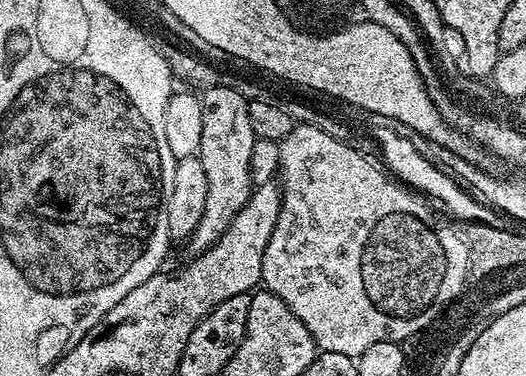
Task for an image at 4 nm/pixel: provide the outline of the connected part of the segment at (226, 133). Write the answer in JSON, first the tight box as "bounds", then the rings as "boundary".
{"bounds":[189,87,256,255],"boundary":[[[209,87],[202,91],[201,97],[203,99],[201,148],[197,156],[201,160],[201,168],[205,168],[205,184],[209,184],[209,192],[205,195],[205,213],[201,215],[201,220],[189,239],[192,255],[209,249],[222,236],[225,228],[229,228],[233,216],[237,216],[237,212],[241,212],[245,200],[249,200],[253,189],[249,176],[249,156],[253,152],[253,144],[256,139],[253,124],[249,124],[248,101],[240,92],[235,91],[232,87]]]}

